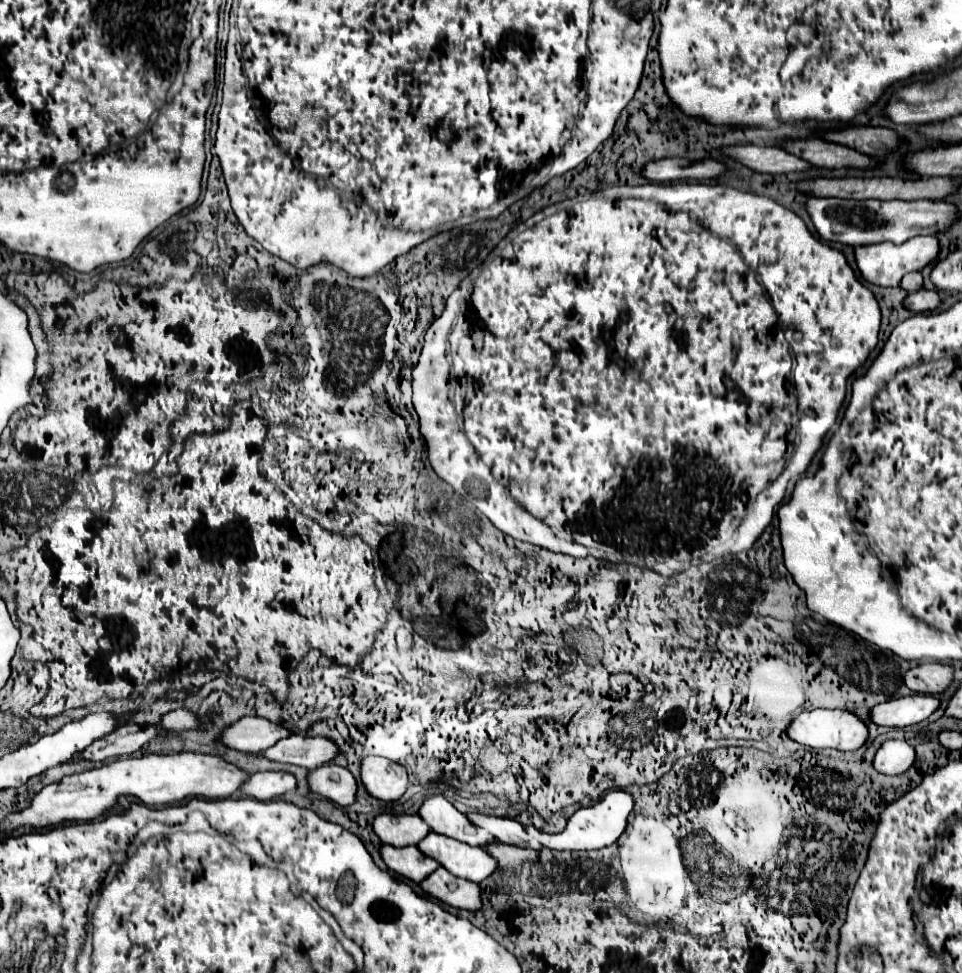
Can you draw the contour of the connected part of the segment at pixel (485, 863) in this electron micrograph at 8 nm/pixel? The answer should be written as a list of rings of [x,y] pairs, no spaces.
[[[429,832],[417,844],[417,848],[425,856],[437,860],[453,876],[463,878],[463,880],[471,880],[471,882],[485,880],[495,870],[495,864],[497,864],[495,858],[491,858],[481,848],[461,844],[457,840],[451,840],[447,836],[439,836],[435,832]]]

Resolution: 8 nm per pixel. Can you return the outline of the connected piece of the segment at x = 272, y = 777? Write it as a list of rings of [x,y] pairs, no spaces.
[[[257,772],[251,774],[243,786],[239,788],[243,796],[251,796],[255,800],[271,800],[275,796],[285,794],[297,786],[295,778],[285,772]]]

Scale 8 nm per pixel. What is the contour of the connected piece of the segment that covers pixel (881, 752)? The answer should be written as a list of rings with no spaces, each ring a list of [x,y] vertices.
[[[885,740],[873,756],[873,768],[887,776],[903,774],[915,762],[915,750],[905,740]]]

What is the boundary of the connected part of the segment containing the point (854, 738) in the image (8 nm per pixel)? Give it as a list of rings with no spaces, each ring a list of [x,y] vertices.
[[[811,710],[799,714],[789,726],[787,736],[809,748],[835,748],[835,750],[857,750],[867,740],[867,726],[847,710]]]

